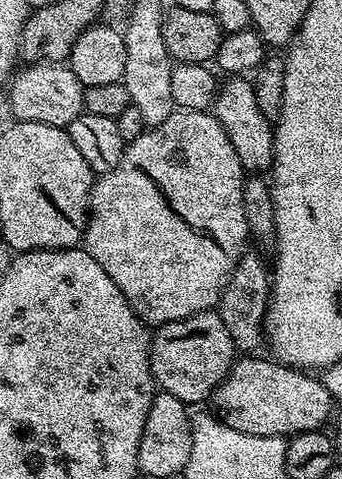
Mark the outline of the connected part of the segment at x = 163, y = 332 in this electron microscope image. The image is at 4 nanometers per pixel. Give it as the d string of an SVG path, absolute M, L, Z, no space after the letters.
M207 311L204 313L197 313L191 317L185 317L184 319L166 321L163 325L159 325L153 330L150 339L150 370L154 376L155 386L157 386L161 392L167 393L168 395L176 395L176 399L183 401L187 407L194 407L194 404L196 404L197 401L202 401L205 397L207 400L207 398L213 394L215 387L218 386L218 384L220 384L220 382L222 382L228 374L230 374L230 369L234 366L235 360L236 350L232 343L232 335L228 335L228 327L224 327L224 319L220 319L220 315L217 311Z

